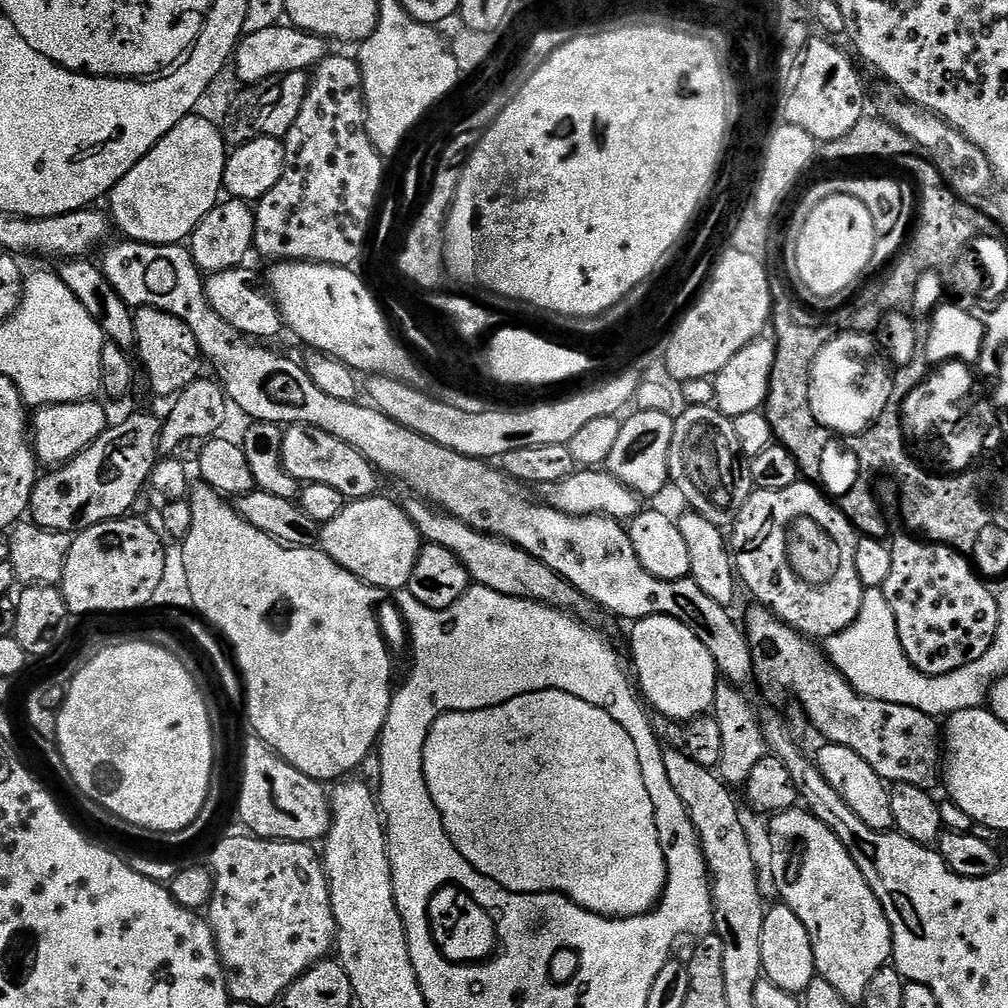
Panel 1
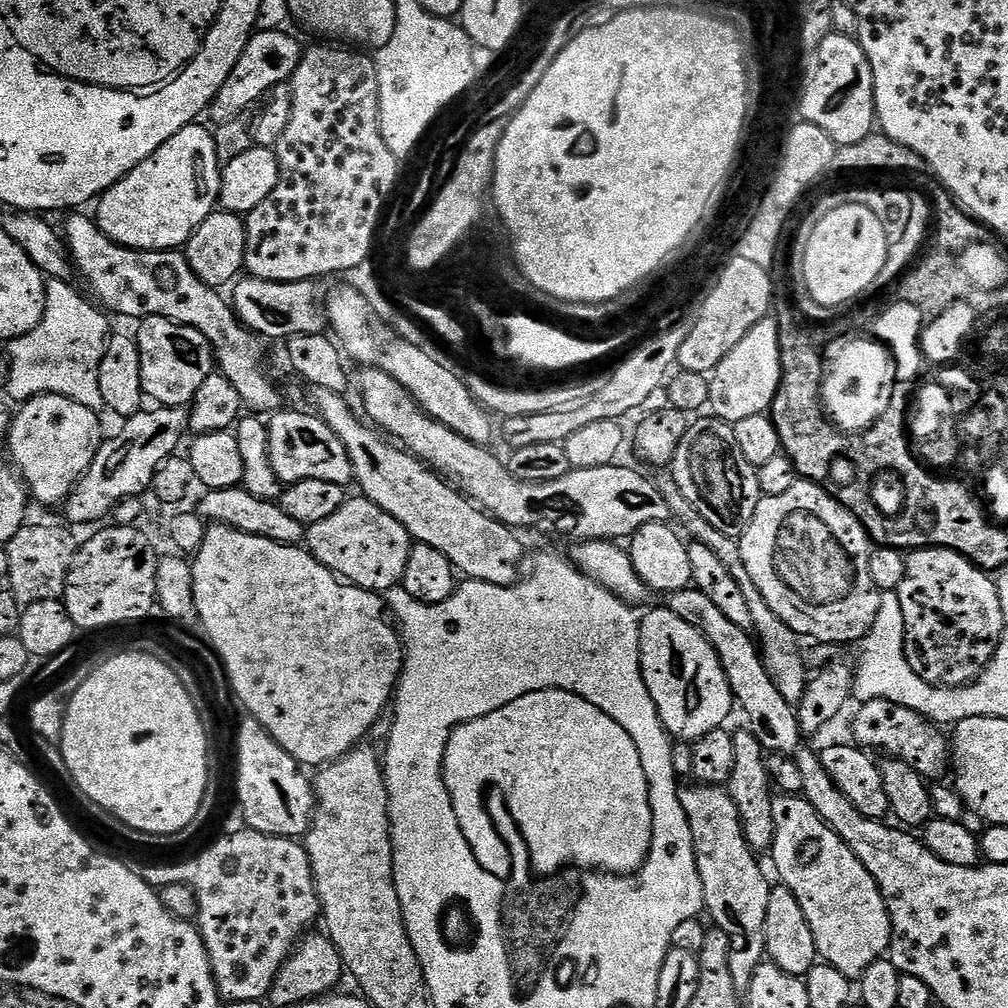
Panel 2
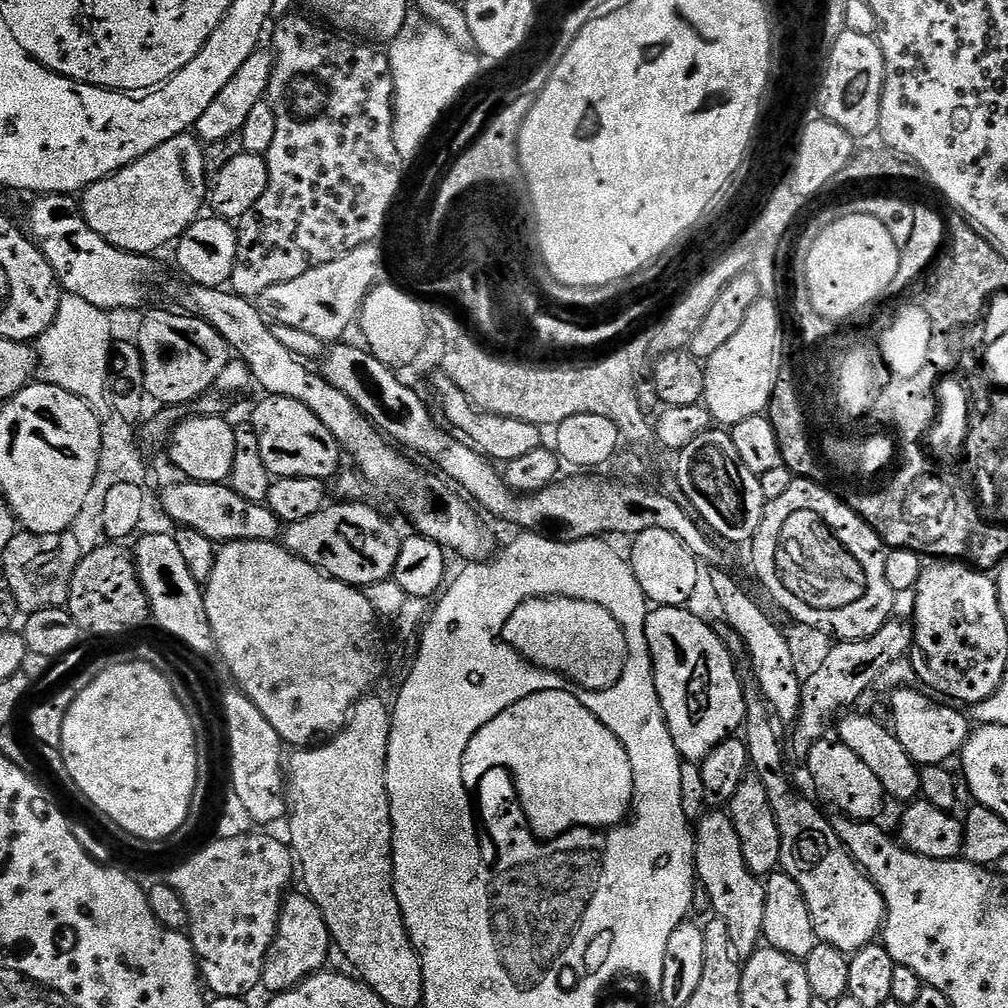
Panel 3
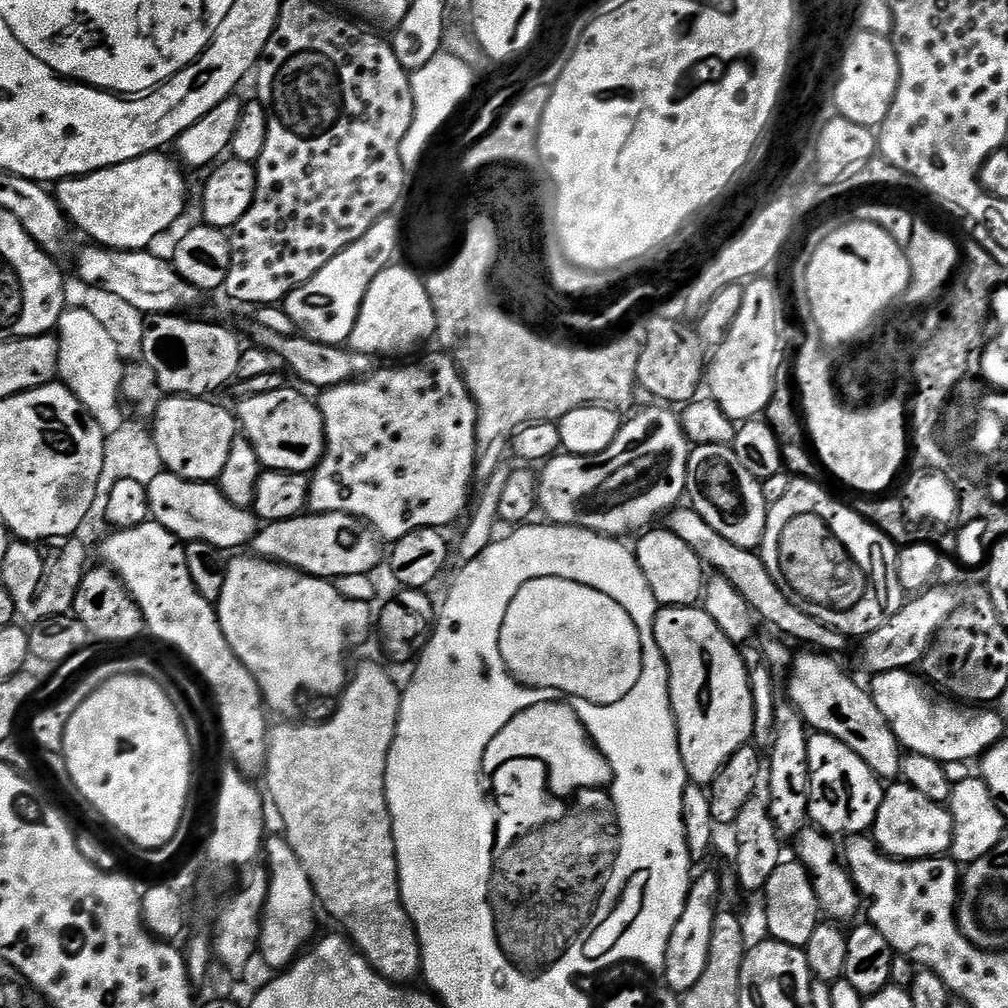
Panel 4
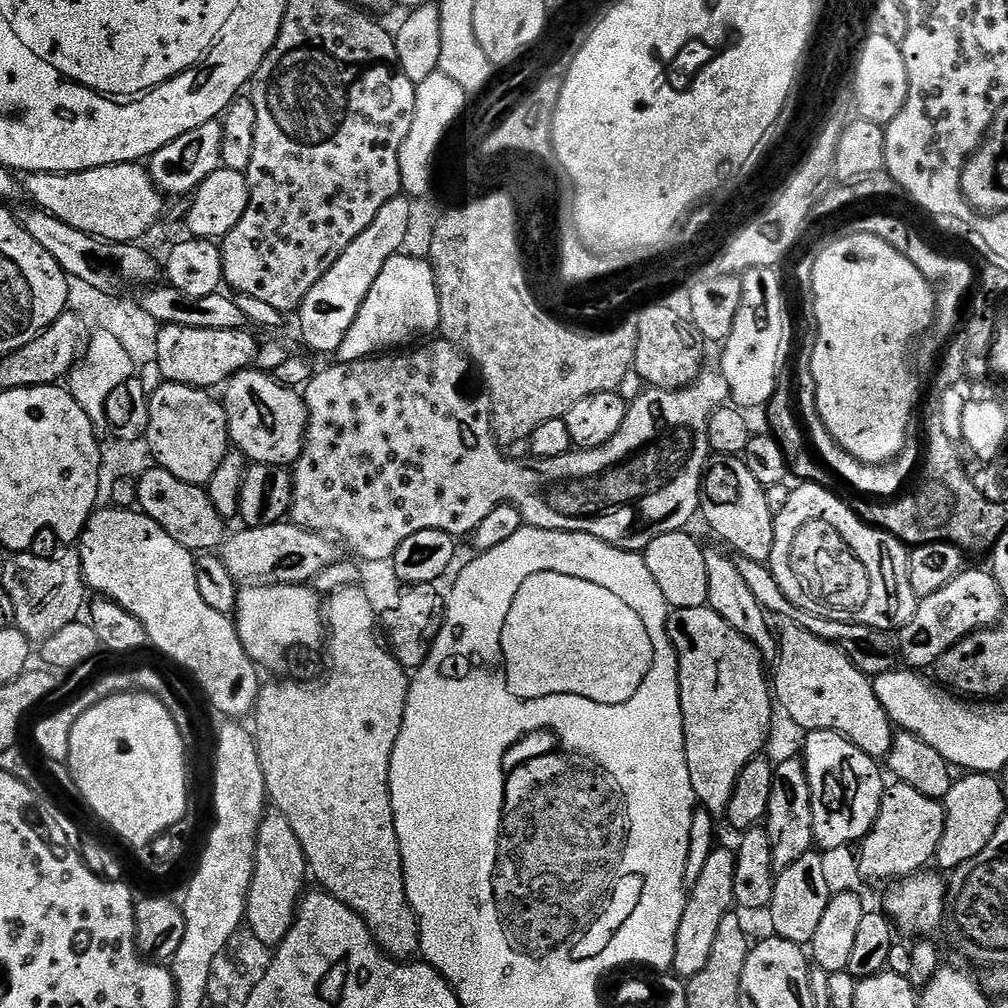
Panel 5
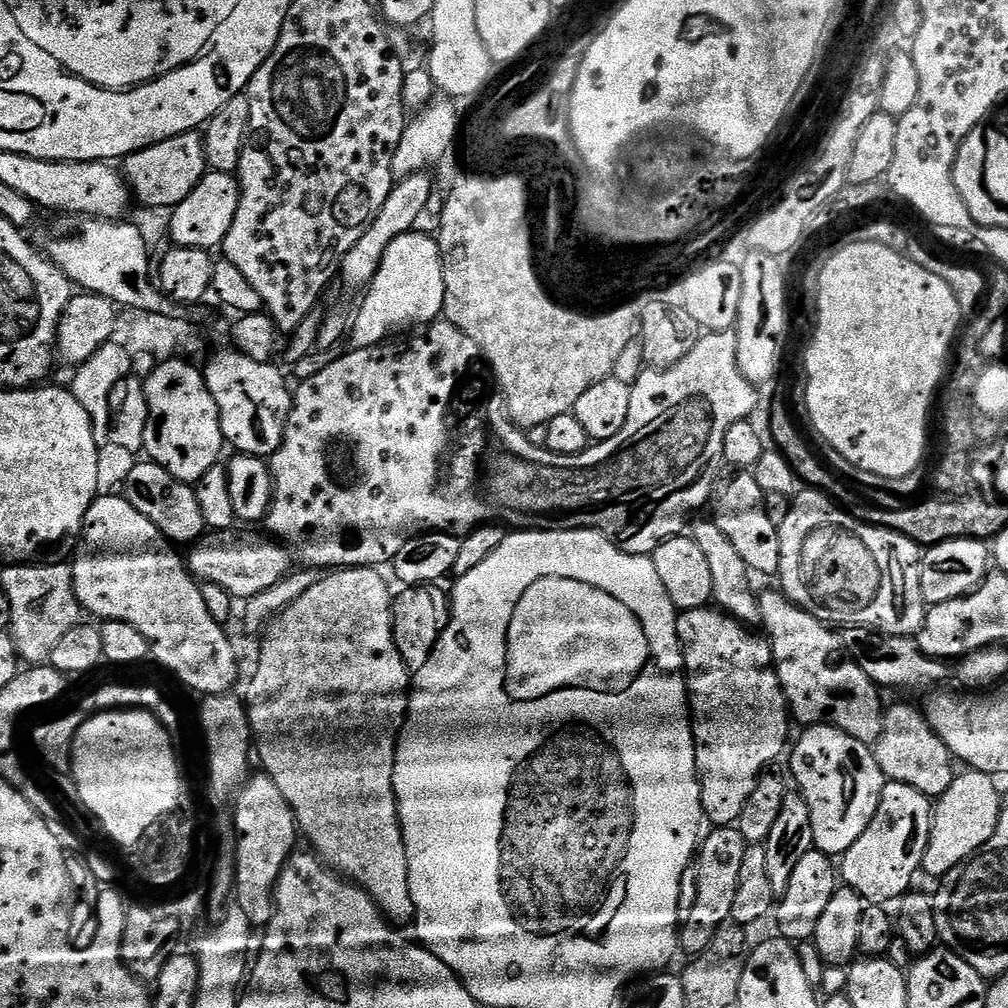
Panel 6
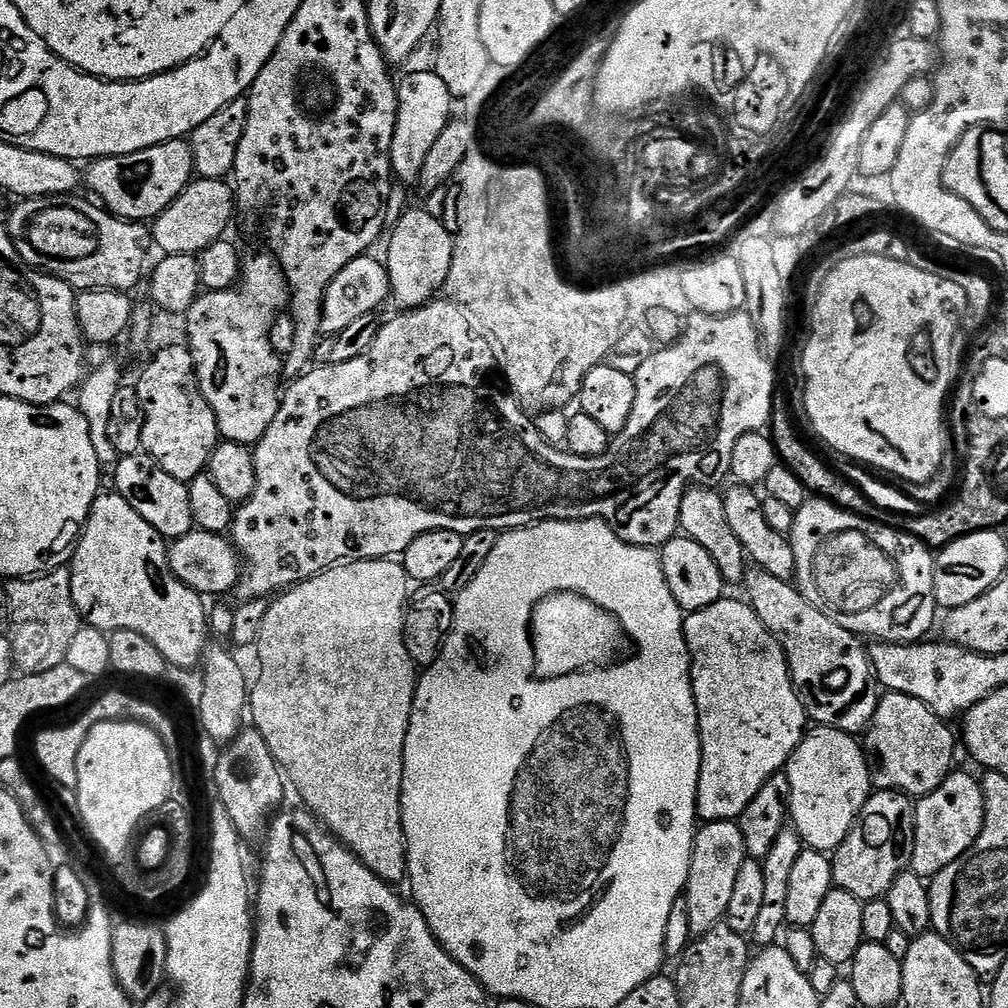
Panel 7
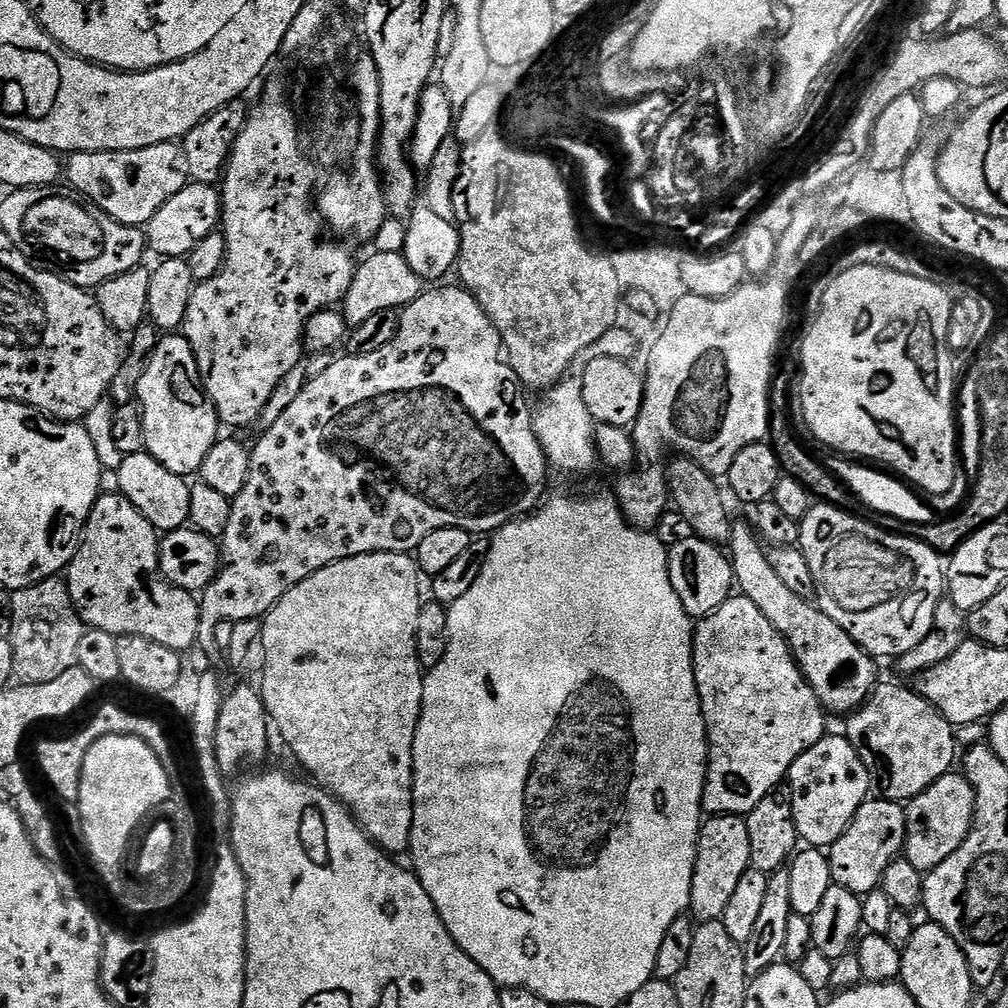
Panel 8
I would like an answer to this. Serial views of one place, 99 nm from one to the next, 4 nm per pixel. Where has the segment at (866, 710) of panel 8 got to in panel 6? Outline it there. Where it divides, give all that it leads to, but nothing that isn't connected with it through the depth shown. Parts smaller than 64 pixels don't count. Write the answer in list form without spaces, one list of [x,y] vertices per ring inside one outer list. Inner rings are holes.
[[[908,704],[887,705],[882,734],[876,740],[874,751],[885,781],[914,786],[914,790],[929,798],[940,797],[952,785],[952,752],[946,746],[946,742],[942,742],[942,738],[934,734],[927,719],[921,713],[919,716]]]

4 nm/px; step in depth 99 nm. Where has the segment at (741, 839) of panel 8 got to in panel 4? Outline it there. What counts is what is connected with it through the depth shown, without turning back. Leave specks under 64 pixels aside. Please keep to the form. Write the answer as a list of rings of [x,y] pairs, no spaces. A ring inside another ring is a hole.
[[[704,872],[695,877],[692,889],[688,891],[686,906],[682,910],[682,918],[674,925],[674,934],[670,934],[670,942],[666,946],[666,962],[664,963],[664,982],[667,991],[672,994],[683,994],[690,990],[702,978],[706,971],[706,958],[710,958],[710,934],[714,931],[714,918],[718,908],[716,899],[722,896],[720,876],[717,873]]]

